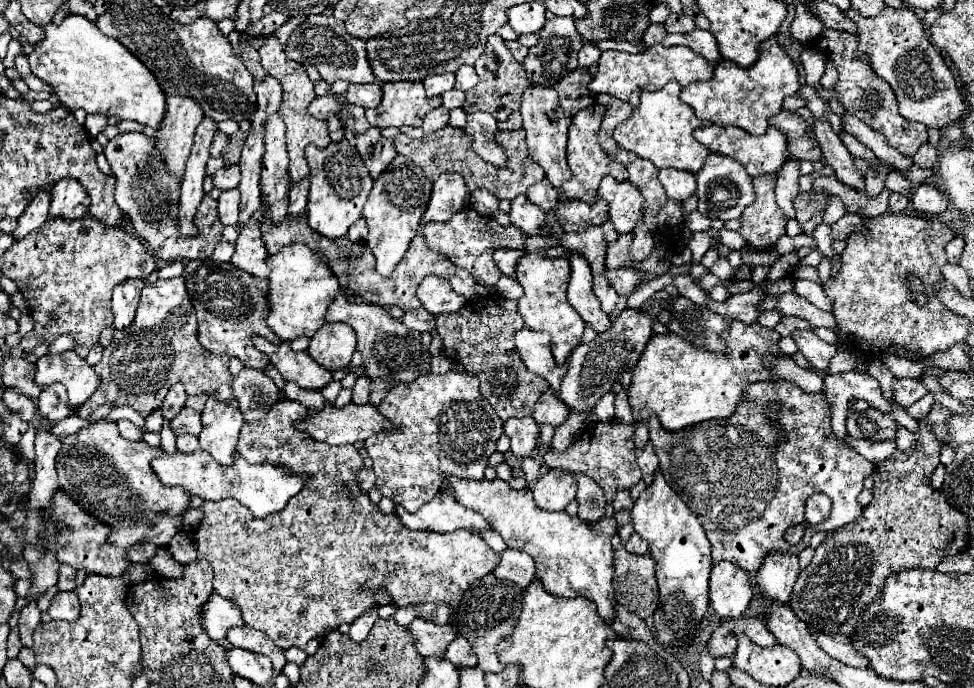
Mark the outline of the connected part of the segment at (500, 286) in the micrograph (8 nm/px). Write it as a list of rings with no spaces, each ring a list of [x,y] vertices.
[[[502,276],[502,278],[498,280],[496,290],[498,290],[498,294],[502,294],[504,298],[514,298],[514,300],[518,300],[518,298],[522,296],[522,288],[518,286],[518,282],[512,280],[512,278],[508,278],[508,276]]]

